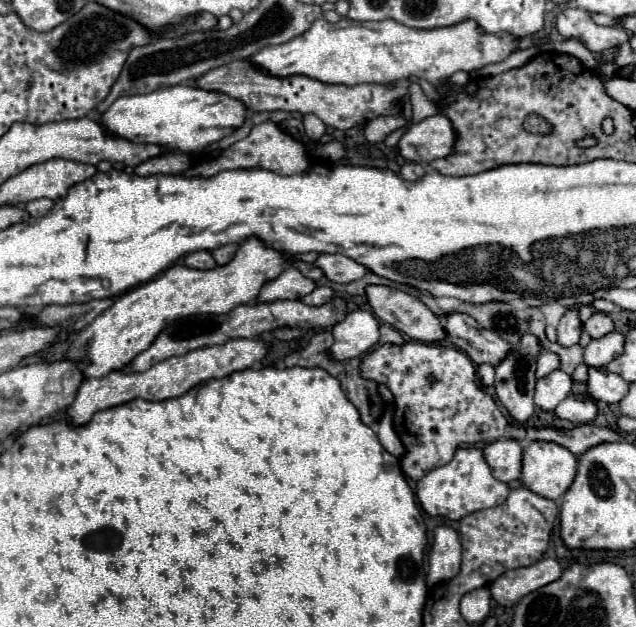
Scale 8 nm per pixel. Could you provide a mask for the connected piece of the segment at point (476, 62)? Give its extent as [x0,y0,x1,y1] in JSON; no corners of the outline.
[249,18,515,86]

